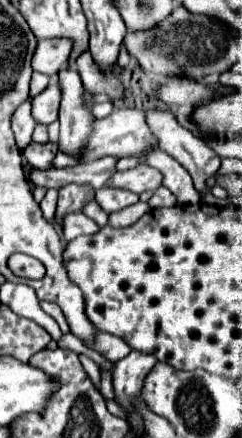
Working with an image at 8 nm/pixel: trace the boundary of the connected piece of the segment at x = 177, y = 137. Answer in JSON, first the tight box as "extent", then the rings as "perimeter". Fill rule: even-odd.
{"extent":[144,109,220,195],"perimeter":[[[146,109],[144,111],[148,117],[148,127],[152,129],[152,133],[156,133],[158,145],[162,151],[166,151],[168,155],[172,155],[194,179],[194,187],[200,195],[206,195],[210,189],[206,185],[206,181],[220,169],[220,157],[216,157],[216,153],[212,153],[212,149],[208,149],[208,145],[204,145],[204,141],[196,141],[196,137],[192,137],[192,133],[188,133],[188,129],[180,129],[180,125],[176,125],[176,117],[172,117],[172,113],[162,111],[162,109]]]}

